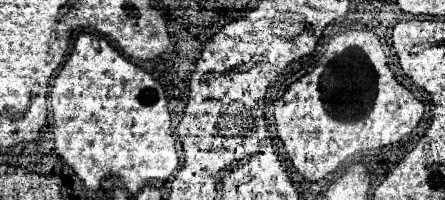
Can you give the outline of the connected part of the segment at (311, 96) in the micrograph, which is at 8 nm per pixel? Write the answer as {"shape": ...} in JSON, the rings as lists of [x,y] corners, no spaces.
{"shape":[[[334,20],[332,24],[324,24],[324,32],[320,32],[320,40],[316,40],[316,44],[312,44],[312,52],[304,52],[304,56],[292,56],[292,52],[288,52],[286,48],[280,50],[278,54],[274,54],[276,58],[276,64],[264,64],[264,62],[256,62],[252,64],[250,70],[230,70],[226,72],[224,76],[230,80],[228,84],[228,92],[218,92],[224,96],[224,104],[226,104],[226,120],[230,120],[230,126],[232,128],[238,128],[238,132],[250,132],[250,136],[258,136],[258,140],[272,140],[276,142],[276,152],[284,150],[284,154],[288,156],[288,160],[294,164],[294,168],[306,178],[306,180],[322,180],[326,174],[334,172],[338,168],[340,162],[344,162],[348,156],[356,154],[356,152],[362,152],[366,148],[382,148],[382,146],[388,146],[388,144],[394,144],[398,142],[398,138],[404,138],[406,132],[412,132],[422,114],[425,113],[425,107],[408,88],[404,88],[392,74],[392,70],[388,68],[388,62],[386,62],[386,54],[382,50],[382,44],[378,40],[378,36],[374,32],[368,32],[368,30],[344,30],[344,24]]]}

